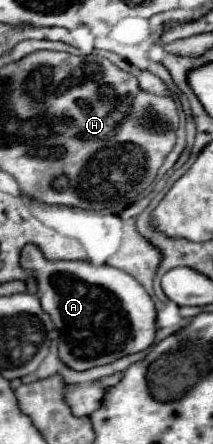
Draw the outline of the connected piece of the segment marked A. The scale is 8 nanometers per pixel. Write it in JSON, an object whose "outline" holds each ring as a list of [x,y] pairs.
{"outline":[[[26,244],[20,252],[20,266],[36,278],[38,284],[38,298],[42,310],[50,314],[56,330],[60,332],[58,338],[58,358],[70,366],[72,370],[90,370],[94,366],[110,364],[118,358],[136,354],[146,350],[154,340],[154,302],[148,292],[138,284],[136,278],[130,278],[124,270],[112,266],[96,266],[86,260],[48,260],[42,250],[34,244]]]}

